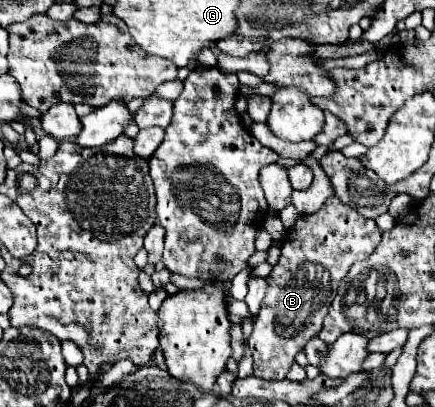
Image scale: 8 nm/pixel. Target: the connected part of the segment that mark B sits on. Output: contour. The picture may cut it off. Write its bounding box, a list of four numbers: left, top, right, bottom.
[247,197,381,381]

